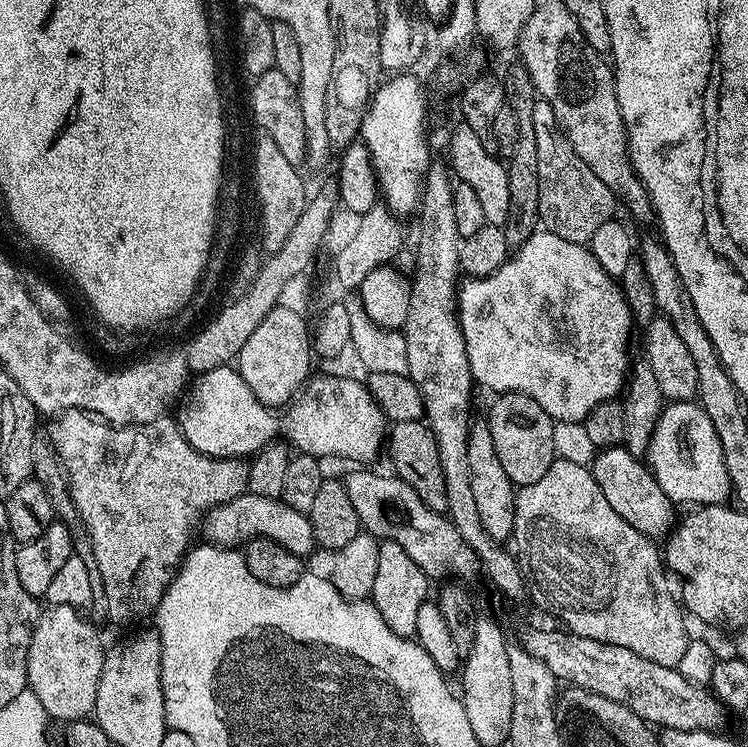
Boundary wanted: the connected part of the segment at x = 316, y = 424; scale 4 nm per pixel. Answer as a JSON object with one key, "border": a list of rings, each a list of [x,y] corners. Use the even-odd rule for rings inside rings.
{"border":[[[231,365],[215,367],[214,370],[199,373],[187,389],[187,396],[181,403],[182,408],[176,414],[176,421],[180,432],[188,442],[200,453],[210,457],[234,457],[236,459],[250,458],[257,454],[265,445],[273,443],[279,436],[280,428],[283,439],[301,455],[315,456],[316,459],[325,459],[324,456],[334,456],[354,461],[354,464],[368,464],[374,459],[386,436],[386,421],[384,412],[374,402],[367,385],[360,379],[342,378],[340,376],[315,375],[309,379],[303,392],[285,409],[282,422],[277,413],[270,411],[264,404],[254,397],[250,386],[246,385],[239,369]]]}

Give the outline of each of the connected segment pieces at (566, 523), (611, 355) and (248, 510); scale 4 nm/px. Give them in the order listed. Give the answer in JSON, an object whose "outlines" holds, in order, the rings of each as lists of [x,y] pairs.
{"outlines":[[[[558,458],[538,482],[523,485],[516,493],[511,539],[516,540],[514,555],[528,584],[530,600],[542,611],[553,612],[567,631],[598,642],[626,646],[626,650],[634,650],[634,654],[658,662],[658,666],[679,669],[690,634],[684,621],[685,609],[668,589],[661,549],[655,548],[649,537],[634,530],[634,526],[606,502],[602,490],[598,490],[598,482],[594,482],[591,467],[584,465],[583,468],[576,460]]],[[[537,230],[494,274],[465,281],[456,293],[456,314],[472,378],[479,387],[481,384],[489,388],[492,394],[526,394],[550,414],[553,422],[561,425],[579,425],[594,406],[615,400],[625,391],[630,375],[628,335],[634,329],[632,312],[619,283],[598,266],[591,247]]],[[[250,491],[230,502],[211,508],[202,521],[203,532],[203,539],[207,543],[221,548],[239,549],[248,541],[258,539],[259,536],[278,542],[278,546],[286,546],[290,554],[301,558],[308,558],[312,548],[317,547],[312,523],[308,520],[306,512],[294,510],[294,506],[290,506],[283,498],[262,498]]]]}

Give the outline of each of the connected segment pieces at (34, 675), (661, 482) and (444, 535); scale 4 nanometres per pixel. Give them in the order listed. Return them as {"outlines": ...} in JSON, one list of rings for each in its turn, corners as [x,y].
{"outlines":[[[[57,604],[45,607],[41,611],[30,638],[28,651],[28,688],[42,702],[46,714],[53,721],[71,722],[82,720],[93,715],[98,694],[98,678],[102,674],[106,644],[100,641],[96,633],[97,625],[92,620],[85,618],[79,611],[70,606]]],[[[692,400],[665,403],[648,443],[646,463],[658,486],[662,486],[677,505],[724,504],[729,499],[732,483],[726,470],[726,458],[722,458],[722,442],[718,442],[718,430],[714,430],[710,414],[706,414],[699,403]]],[[[364,466],[357,467],[348,477],[343,477],[342,483],[346,494],[350,494],[350,502],[354,510],[358,510],[363,531],[371,532],[377,540],[393,540],[418,562],[418,566],[430,578],[455,578],[460,582],[469,582],[481,575],[480,559],[474,550],[458,534],[444,512],[431,512],[418,498],[418,494],[406,482],[402,482],[395,474],[383,476],[380,472],[367,472]]]]}

